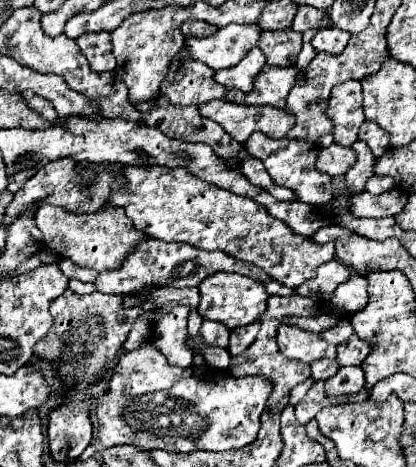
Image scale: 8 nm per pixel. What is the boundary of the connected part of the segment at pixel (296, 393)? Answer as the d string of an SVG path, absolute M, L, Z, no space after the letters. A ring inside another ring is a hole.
M310 377L310 379L306 379L304 383L300 383L300 385L296 385L294 389L292 389L292 405L296 405L306 393L308 393L308 389L314 385L314 379Z

